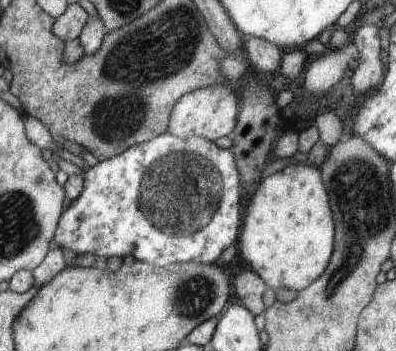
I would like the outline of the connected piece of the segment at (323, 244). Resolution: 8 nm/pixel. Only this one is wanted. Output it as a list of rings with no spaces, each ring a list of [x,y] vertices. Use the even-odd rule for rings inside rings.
[[[306,163],[292,164],[264,179],[251,196],[245,208],[242,235],[238,241],[241,258],[262,278],[267,287],[276,290],[287,288],[295,291],[310,287],[324,271],[334,250],[335,224],[329,196],[324,190],[323,174],[318,167]]]

